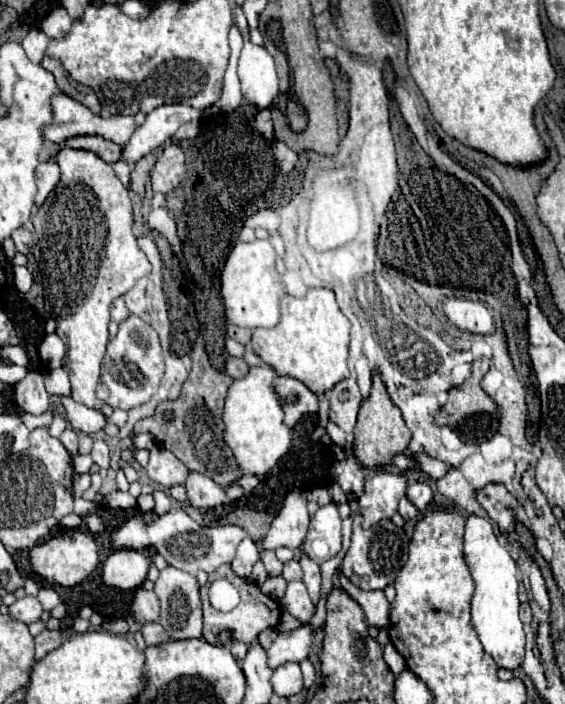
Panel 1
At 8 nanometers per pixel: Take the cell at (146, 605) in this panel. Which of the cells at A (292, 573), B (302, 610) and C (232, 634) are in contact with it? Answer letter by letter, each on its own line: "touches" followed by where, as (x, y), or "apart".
A: apart
B: apart
C: apart

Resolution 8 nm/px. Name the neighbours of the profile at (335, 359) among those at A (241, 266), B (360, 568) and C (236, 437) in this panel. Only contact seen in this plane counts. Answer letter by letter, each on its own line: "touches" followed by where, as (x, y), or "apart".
A: touches (271, 326)
B: apart
C: touches (271, 367)

